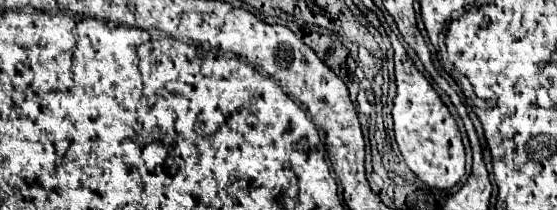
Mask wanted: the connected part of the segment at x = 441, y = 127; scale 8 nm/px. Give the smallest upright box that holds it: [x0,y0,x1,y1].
[391,35,465,189]

